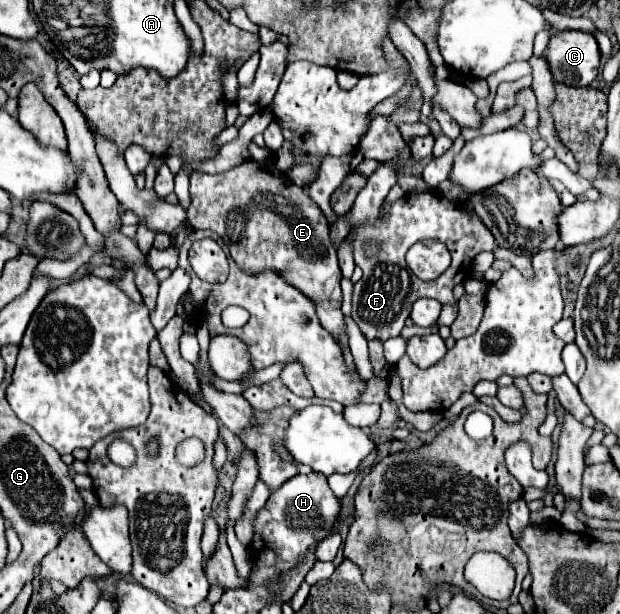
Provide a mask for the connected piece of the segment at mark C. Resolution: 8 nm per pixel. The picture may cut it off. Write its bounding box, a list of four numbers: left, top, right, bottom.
[545,31,599,87]

